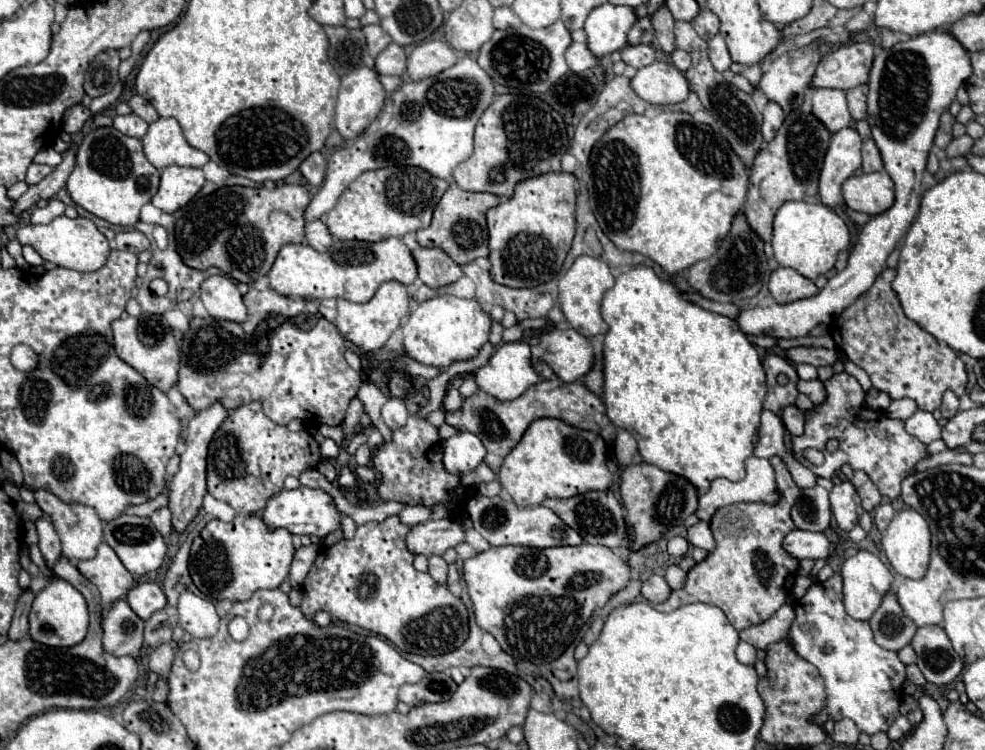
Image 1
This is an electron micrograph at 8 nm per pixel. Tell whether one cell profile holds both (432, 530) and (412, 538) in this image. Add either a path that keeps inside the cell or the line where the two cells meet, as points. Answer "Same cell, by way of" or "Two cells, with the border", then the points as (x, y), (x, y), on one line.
Same cell, by way of (423, 533)

